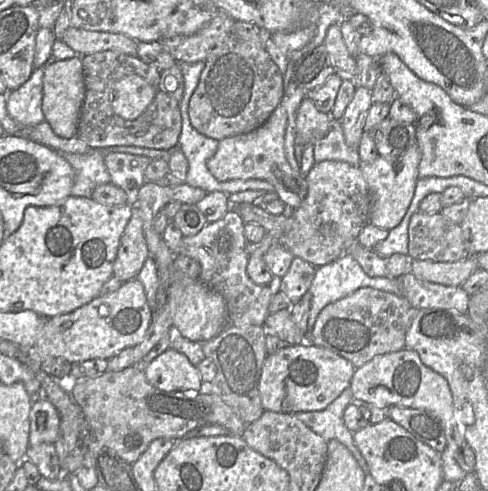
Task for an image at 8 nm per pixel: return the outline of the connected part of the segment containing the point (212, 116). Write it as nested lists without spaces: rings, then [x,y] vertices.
[[[236,33],[211,50],[189,102],[192,126],[218,141],[260,127],[281,103],[284,78],[265,48]]]

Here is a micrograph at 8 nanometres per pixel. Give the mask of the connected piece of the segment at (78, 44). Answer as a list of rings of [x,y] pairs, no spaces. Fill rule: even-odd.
[[[70,26],[61,40],[80,57],[106,50],[137,55],[138,42],[122,33],[89,31]]]

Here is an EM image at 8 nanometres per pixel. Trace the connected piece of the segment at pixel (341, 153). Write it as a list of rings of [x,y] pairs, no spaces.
[[[339,120],[332,121],[331,128],[325,137],[314,144],[314,162],[326,160],[342,161],[351,165],[359,165],[361,162],[358,149],[346,144]]]

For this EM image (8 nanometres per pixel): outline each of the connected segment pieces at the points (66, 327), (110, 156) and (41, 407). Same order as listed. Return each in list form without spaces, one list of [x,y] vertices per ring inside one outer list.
[[[137,280],[125,282],[117,291],[98,296],[72,313],[47,318],[35,344],[26,352],[31,364],[41,364],[48,358],[63,358],[71,364],[87,360],[109,360],[125,348],[142,342],[153,318],[144,287]]]
[[[112,151],[105,156],[105,166],[111,183],[130,191],[132,189],[129,187],[130,180],[134,180],[135,186],[139,189],[145,184],[145,169],[151,160],[144,156]]]
[[[32,398],[29,420],[29,446],[54,444],[59,434],[60,416],[47,399]]]

